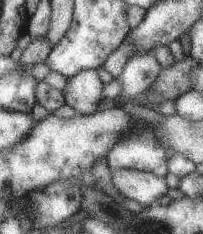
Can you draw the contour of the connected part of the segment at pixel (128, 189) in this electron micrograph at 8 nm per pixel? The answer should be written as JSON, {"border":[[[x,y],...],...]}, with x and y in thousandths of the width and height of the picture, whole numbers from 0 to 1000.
{"border":[[[650,722],[552,735],[552,782],[586,825],[709,885],[754,880],[833,808],[813,756]]]}

